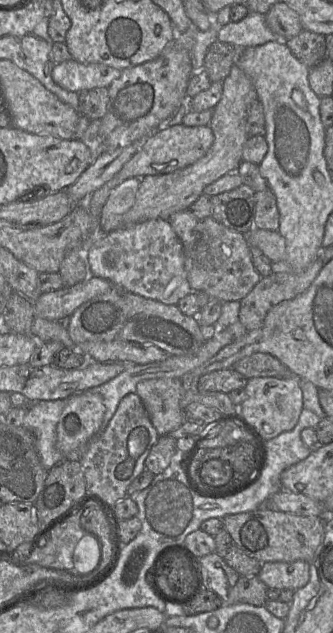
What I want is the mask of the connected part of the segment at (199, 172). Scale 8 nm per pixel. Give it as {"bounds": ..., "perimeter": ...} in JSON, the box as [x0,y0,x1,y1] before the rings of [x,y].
{"bounds":[120,64,257,227],"perimeter":[[[233,64],[230,73],[222,81],[222,96],[212,110],[209,126],[214,141],[207,153],[193,164],[162,175],[147,175],[140,180],[139,189],[133,206],[122,215],[120,227],[140,223],[151,219],[167,220],[172,214],[187,210],[195,202],[205,187],[227,173],[237,171],[242,161],[242,151],[249,138],[247,116],[249,108],[257,99],[255,88],[249,77]]]}

